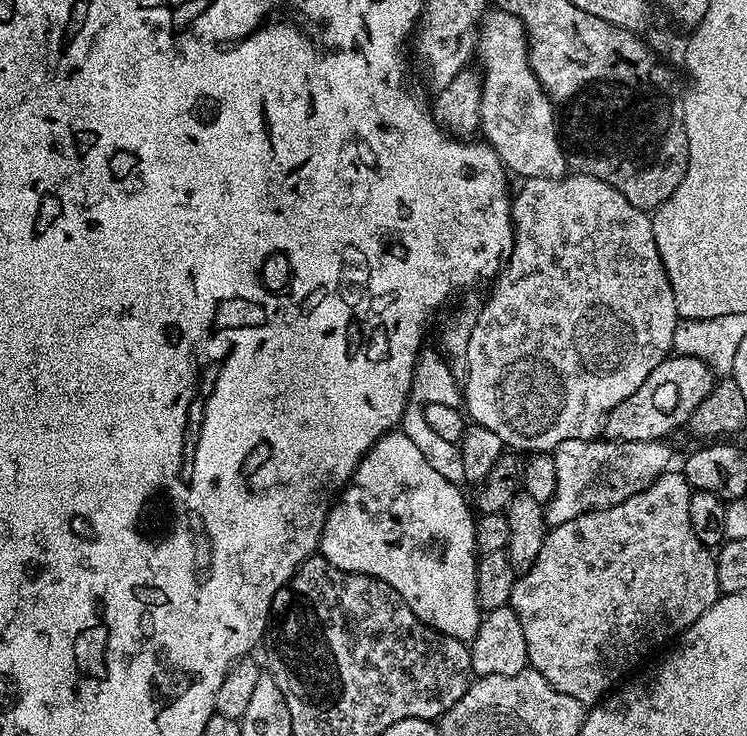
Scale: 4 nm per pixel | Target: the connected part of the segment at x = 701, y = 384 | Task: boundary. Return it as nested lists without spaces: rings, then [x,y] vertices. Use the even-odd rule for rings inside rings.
[[[672,354],[667,360],[659,364],[614,410],[608,412],[602,429],[603,439],[621,440],[622,442],[642,442],[643,440],[663,441],[664,436],[676,432],[680,427],[691,421],[692,415],[698,406],[710,394],[714,383],[714,372],[708,367],[705,361],[694,356]]]

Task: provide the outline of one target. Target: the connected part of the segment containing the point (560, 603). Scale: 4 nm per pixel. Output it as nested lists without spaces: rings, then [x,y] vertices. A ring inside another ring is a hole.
[[[666,471],[653,484],[646,486],[646,490],[626,498],[626,502],[622,502],[618,506],[603,508],[597,512],[587,512],[578,518],[570,518],[570,522],[562,522],[557,528],[551,529],[545,535],[542,550],[538,550],[538,558],[534,558],[534,564],[530,566],[530,570],[517,575],[512,587],[510,606],[514,610],[514,614],[518,614],[518,622],[522,622],[528,662],[535,672],[542,674],[542,678],[546,678],[546,682],[550,682],[550,686],[554,686],[554,690],[558,690],[562,694],[570,694],[570,698],[574,698],[585,706],[599,704],[629,673],[639,669],[641,667],[639,664],[659,644],[667,645],[669,642],[675,641],[680,633],[685,632],[695,620],[702,618],[702,614],[706,614],[706,610],[710,610],[710,606],[714,606],[714,602],[720,599],[722,593],[716,573],[715,555],[705,548],[702,542],[698,542],[694,528],[690,526],[690,498],[693,491],[684,477],[683,471]]]

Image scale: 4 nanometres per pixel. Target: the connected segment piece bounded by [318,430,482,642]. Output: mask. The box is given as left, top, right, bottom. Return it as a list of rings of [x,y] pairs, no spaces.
[[[393,430],[388,435],[381,436],[372,445],[372,449],[365,456],[360,457],[360,464],[352,473],[352,479],[344,485],[339,493],[339,496],[341,495],[340,501],[338,501],[338,496],[335,503],[329,507],[328,517],[324,519],[324,529],[320,531],[319,555],[343,572],[356,572],[359,576],[373,576],[375,580],[381,580],[383,584],[389,584],[395,590],[396,595],[410,606],[413,614],[424,624],[427,624],[429,628],[439,632],[441,636],[450,636],[452,639],[461,642],[471,641],[472,637],[476,635],[482,615],[482,610],[476,602],[476,561],[478,559],[475,543],[476,522],[469,501],[460,491],[461,489],[457,485],[452,484],[446,478],[442,478],[442,474],[438,474],[426,462],[422,450],[418,450],[418,446],[414,444],[408,435],[403,431]]]

